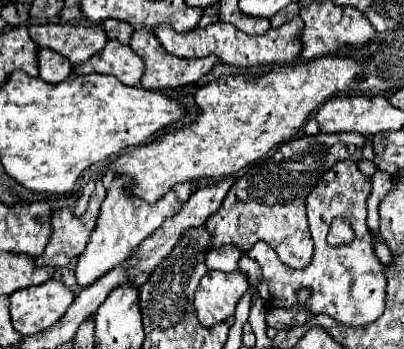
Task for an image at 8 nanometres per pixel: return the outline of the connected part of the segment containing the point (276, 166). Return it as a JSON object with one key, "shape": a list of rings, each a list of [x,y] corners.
{"shape":[[[318,133],[286,141],[268,157],[254,163],[246,175],[238,177],[218,213],[208,217],[206,227],[212,233],[212,247],[236,245],[248,251],[256,241],[266,241],[290,269],[308,267],[314,257],[314,245],[306,219],[306,195],[310,195],[314,183],[334,163],[360,161],[362,147],[364,137],[360,133]]]}

